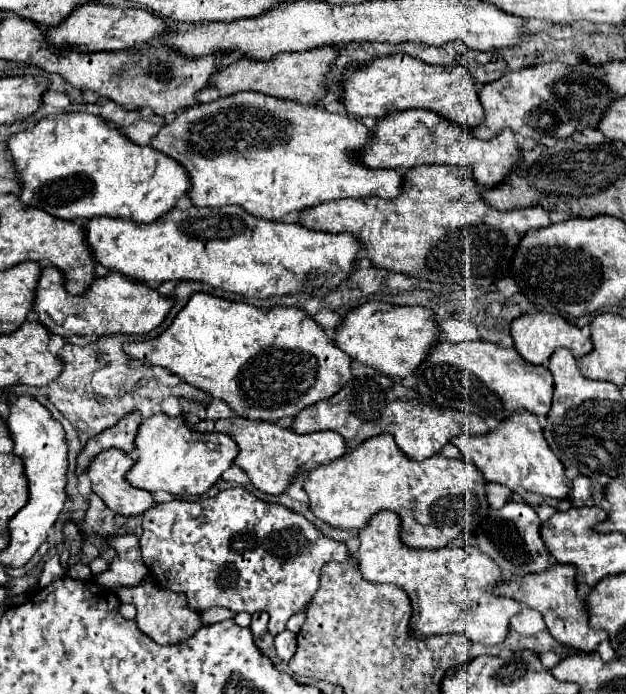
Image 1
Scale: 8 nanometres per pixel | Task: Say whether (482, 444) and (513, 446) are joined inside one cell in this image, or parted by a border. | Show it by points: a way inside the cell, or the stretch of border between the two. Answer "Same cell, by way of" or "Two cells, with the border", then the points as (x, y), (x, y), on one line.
Same cell, by way of (492, 450)

